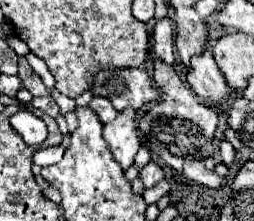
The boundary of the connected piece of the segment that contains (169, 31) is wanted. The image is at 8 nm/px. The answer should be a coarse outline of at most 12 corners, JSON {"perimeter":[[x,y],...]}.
{"perimeter":[[155,20],[153,50],[165,64],[173,64],[173,20]]}

